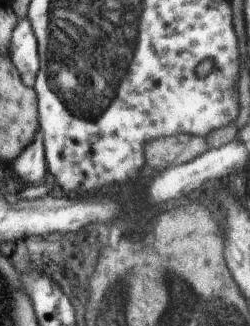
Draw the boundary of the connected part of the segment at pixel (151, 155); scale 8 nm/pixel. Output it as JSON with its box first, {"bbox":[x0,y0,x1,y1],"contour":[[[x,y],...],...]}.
{"bbox":[144,134,205,171],"contour":[[[191,134],[163,136],[145,144],[144,159],[153,170],[161,171],[161,168],[166,169],[167,166],[179,166],[183,162],[189,162],[195,156],[201,156],[205,150],[205,138]]]}

